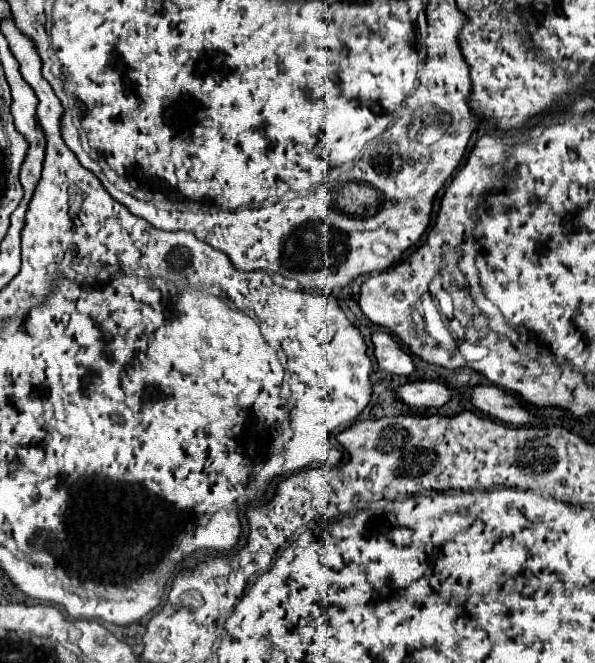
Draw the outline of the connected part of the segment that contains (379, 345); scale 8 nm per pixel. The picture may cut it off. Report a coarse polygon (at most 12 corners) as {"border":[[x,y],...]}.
{"border":[[391,333],[371,335],[381,371],[411,375],[411,355]]}

